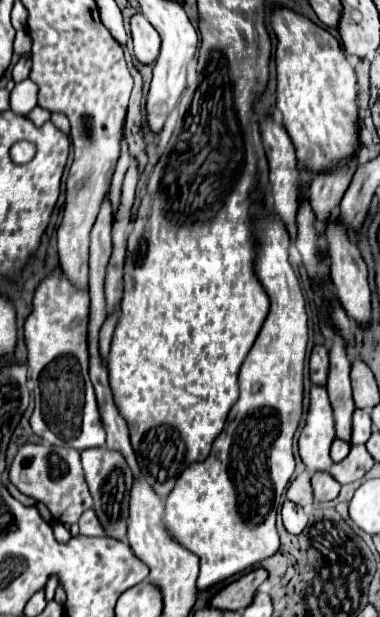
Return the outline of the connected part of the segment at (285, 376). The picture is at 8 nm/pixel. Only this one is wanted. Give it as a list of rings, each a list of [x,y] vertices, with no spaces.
[[[255,202],[249,212],[253,218],[255,238],[255,276],[269,296],[271,310],[263,322],[263,328],[253,348],[241,364],[241,396],[227,416],[223,434],[219,434],[219,438],[213,442],[213,450],[207,460],[191,464],[177,478],[175,488],[165,500],[163,514],[163,526],[169,532],[169,536],[177,540],[177,544],[185,546],[185,550],[189,550],[191,554],[197,554],[201,560],[201,572],[197,578],[197,588],[201,592],[263,562],[279,550],[275,516],[281,506],[281,494],[295,470],[291,442],[303,414],[303,360],[307,348],[307,312],[299,280],[287,260],[291,236],[281,218],[265,202]]]

